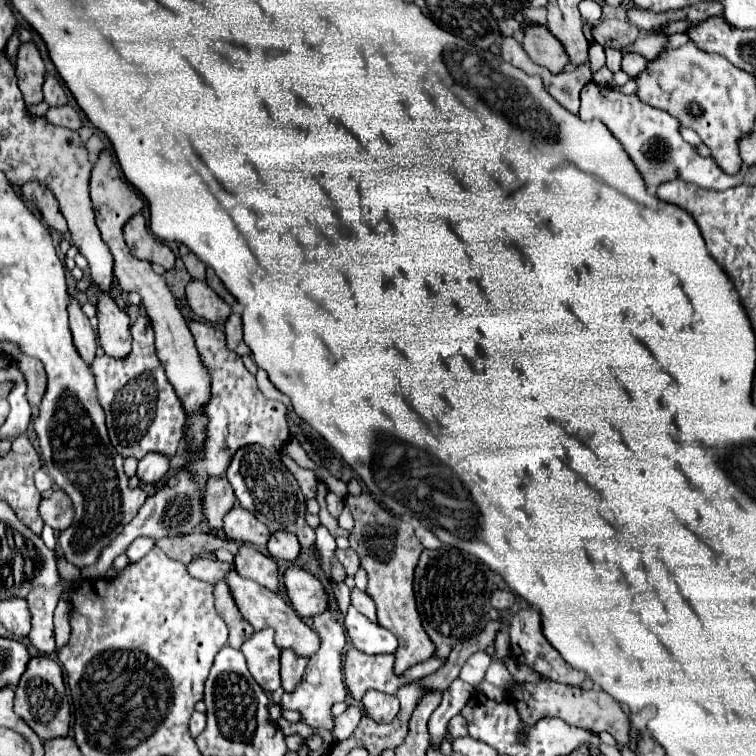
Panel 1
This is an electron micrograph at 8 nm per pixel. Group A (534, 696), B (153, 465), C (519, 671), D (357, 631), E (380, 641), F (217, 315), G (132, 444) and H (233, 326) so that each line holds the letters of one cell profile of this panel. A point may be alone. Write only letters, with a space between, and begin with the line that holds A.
A
B
C
D E
F
G
H

